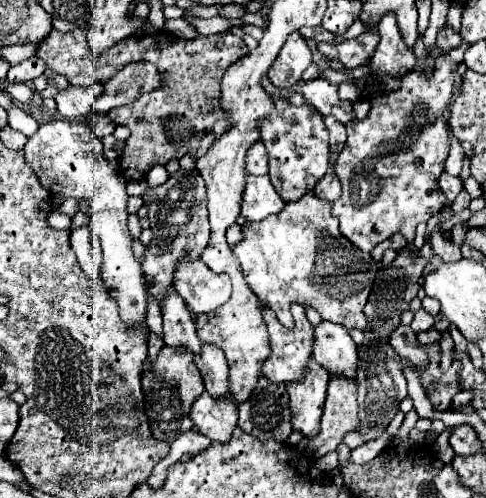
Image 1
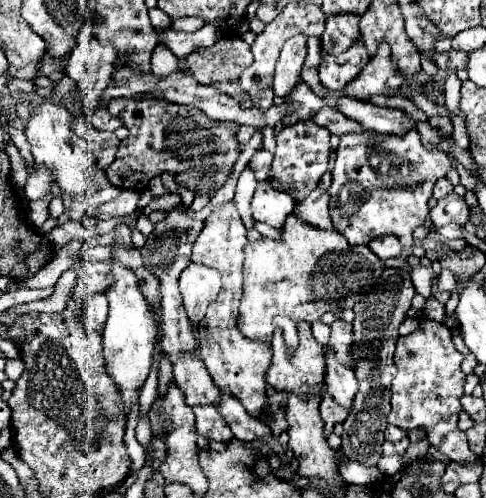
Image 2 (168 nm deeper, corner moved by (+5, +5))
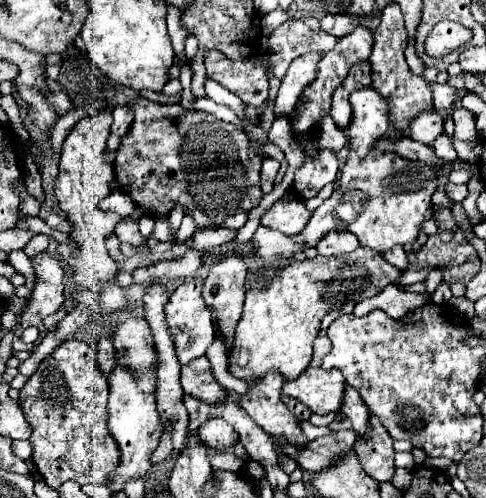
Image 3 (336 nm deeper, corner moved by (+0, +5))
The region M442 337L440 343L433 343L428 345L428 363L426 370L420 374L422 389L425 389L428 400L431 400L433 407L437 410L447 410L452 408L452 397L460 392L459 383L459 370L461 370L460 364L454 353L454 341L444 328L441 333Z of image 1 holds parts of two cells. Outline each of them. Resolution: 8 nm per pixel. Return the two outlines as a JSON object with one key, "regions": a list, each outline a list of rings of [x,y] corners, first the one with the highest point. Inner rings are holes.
{"regions":[[[[445,328],[441,334],[442,337],[438,344],[440,347],[439,369],[444,373],[447,372],[448,369],[451,368],[451,364],[453,364],[452,356],[454,354],[454,341]]],[[[437,343],[428,345],[428,363],[426,370],[420,374],[422,389],[425,389],[428,400],[437,410],[452,408],[452,397],[460,392],[459,370],[460,364],[454,353],[451,368],[442,372],[439,368],[440,347]]]]}

